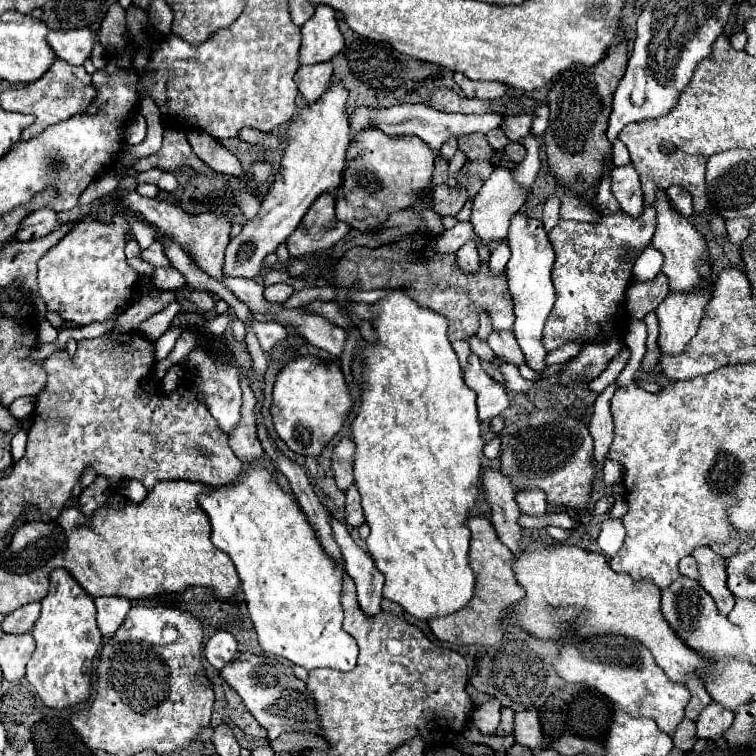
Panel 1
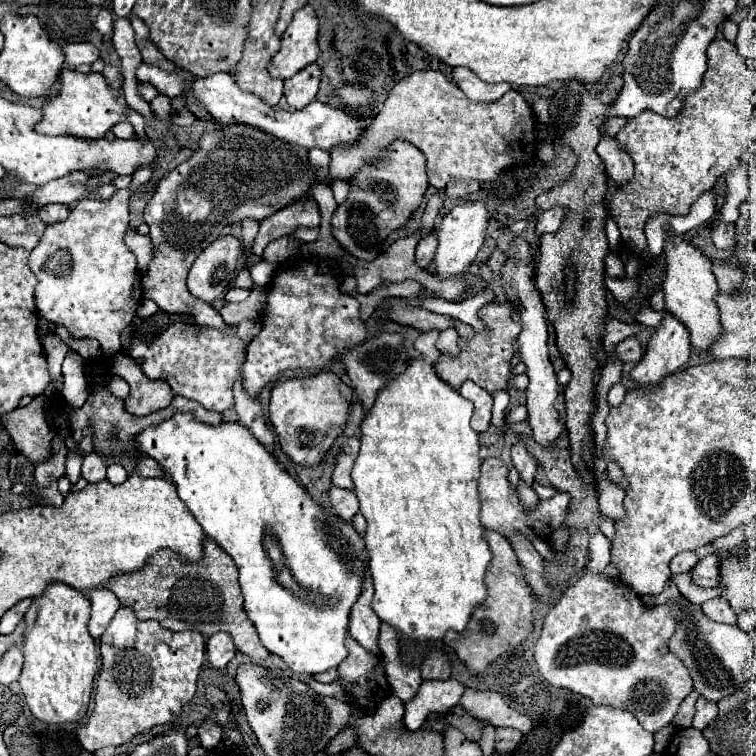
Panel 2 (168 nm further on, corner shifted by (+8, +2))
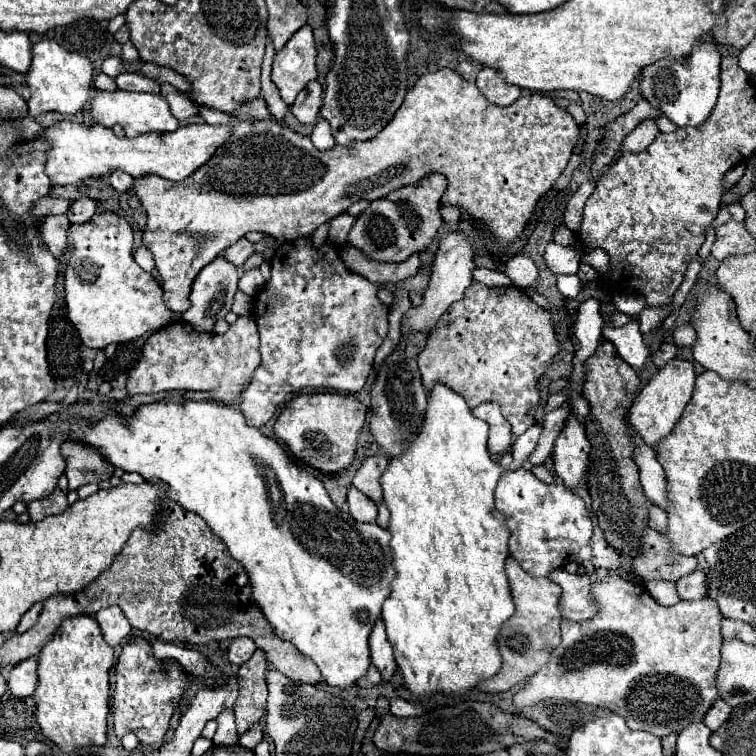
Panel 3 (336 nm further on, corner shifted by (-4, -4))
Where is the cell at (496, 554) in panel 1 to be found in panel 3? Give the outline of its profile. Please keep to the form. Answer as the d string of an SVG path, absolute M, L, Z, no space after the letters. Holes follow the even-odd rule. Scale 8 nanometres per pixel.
M508 556L506 560L506 574L510 580L512 600L516 606L516 612L502 624L500 634L496 638L498 650L502 656L502 668L494 674L494 678L480 680L476 684L482 692L506 692L518 682L530 678L544 666L550 658L550 652L560 644L560 612L558 612L558 598L560 598L560 586L556 586L550 578L536 578L520 568L520 564Z

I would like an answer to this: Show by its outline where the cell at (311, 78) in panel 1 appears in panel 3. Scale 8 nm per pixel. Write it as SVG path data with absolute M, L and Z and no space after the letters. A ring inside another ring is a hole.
M312 80L306 84L304 90L300 90L300 94L296 96L296 102L292 104L292 114L298 118L300 124L314 124L318 114L320 114L320 106L322 106L322 84L318 80Z

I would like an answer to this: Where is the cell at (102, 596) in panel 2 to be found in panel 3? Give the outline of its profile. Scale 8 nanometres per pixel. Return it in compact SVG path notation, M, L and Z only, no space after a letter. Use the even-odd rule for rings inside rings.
M118 606L104 608L104 610L96 612L94 618L98 620L98 624L102 628L102 636L104 636L106 644L110 644L110 646L118 646L132 630L124 612Z

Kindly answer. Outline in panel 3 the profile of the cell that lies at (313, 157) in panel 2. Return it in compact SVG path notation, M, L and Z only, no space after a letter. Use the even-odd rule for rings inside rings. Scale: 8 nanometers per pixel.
M320 118L320 120L314 124L314 130L312 130L310 138L312 138L314 146L320 151L328 150L328 148L332 148L334 144L336 144L336 140L334 140L332 134L330 134L330 126L328 126L326 118Z

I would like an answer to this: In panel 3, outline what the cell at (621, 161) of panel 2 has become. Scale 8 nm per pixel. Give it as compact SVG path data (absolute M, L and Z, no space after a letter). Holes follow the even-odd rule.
M644 120L640 126L636 126L636 128L624 138L620 152L622 152L622 154L626 154L626 152L640 154L640 152L654 140L656 134L658 134L658 128L656 128L654 120Z

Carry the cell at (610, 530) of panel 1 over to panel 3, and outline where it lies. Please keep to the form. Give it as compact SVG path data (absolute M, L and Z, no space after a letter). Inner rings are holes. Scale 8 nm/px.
M608 574L592 582L592 600L598 612L582 622L562 620L562 642L552 650L550 660L542 666L514 696L518 708L528 708L538 702L538 696L552 696L570 702L602 706L622 716L632 730L644 730L658 738L680 732L692 722L700 722L712 702L718 698L714 678L720 664L720 620L722 614L712 598L680 600L674 606L660 606L640 584L628 582L622 576Z

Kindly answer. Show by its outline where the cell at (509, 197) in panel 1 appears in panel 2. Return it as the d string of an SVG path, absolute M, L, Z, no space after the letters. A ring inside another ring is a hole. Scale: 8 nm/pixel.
M478 200L478 202L462 202L456 208L452 208L442 224L438 228L434 228L434 234L438 238L438 248L434 254L434 276L438 280L452 280L452 278L460 278L466 274L468 266L474 262L484 236L486 236L486 228L488 228L488 212L486 206Z

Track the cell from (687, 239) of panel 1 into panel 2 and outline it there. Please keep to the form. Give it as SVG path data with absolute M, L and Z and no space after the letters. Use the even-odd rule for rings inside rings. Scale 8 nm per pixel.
M668 236L664 244L666 278L662 290L666 292L666 310L686 324L690 332L690 346L694 352L706 352L722 334L720 316L716 306L718 284L712 274L712 262L700 252L700 248L684 242L680 236Z

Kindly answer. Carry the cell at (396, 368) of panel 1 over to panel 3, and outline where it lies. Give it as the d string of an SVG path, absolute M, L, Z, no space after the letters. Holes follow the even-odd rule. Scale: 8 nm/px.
M438 382L438 384L432 386L432 390L428 394L428 408L424 412L420 430L412 438L402 442L404 444L402 454L392 456L388 460L388 468L380 476L380 486L384 490L384 504L390 510L388 532L392 536L390 538L390 550L392 550L392 566L396 570L396 578L390 584L392 592L382 606L382 618L384 618L384 624L386 624L388 640L394 648L394 658L398 662L398 668L404 676L408 690L414 696L426 696L430 692L462 694L462 692L474 688L478 680L494 676L500 670L500 664L502 664L502 658L500 658L498 648L496 648L496 634L498 634L502 622L506 622L506 618L514 614L514 602L512 602L508 578L506 578L506 572L504 572L504 560L508 558L508 530L506 530L504 522L498 520L500 516L494 508L494 490L496 490L496 484L498 484L504 468L490 458L490 452L486 448L486 436L488 436L488 424L480 422L480 418L476 418L472 414L472 410L468 408L468 404L464 402L464 398L460 394L456 394L446 384Z

